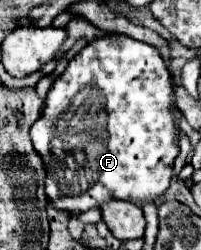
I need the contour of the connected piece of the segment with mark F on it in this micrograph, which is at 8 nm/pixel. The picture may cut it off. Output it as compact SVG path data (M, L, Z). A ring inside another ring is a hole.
M108 33L104 37L94 39L92 43L88 43L78 55L76 59L72 59L66 67L66 71L54 81L52 89L46 95L44 101L44 111L42 117L30 127L30 139L34 145L34 151L42 157L42 163L46 165L46 179L44 179L44 191L48 201L52 203L54 209L58 211L66 211L70 215L80 215L88 209L100 209L104 201L130 201L130 203L154 203L158 201L164 191L170 185L170 177L172 177L172 163L178 157L180 149L176 145L176 127L174 127L174 117L170 113L170 97L172 97L172 85L170 85L170 75L168 69L164 65L164 59L160 57L156 47L150 47L142 41L136 41L128 35L120 35L120 33Z

